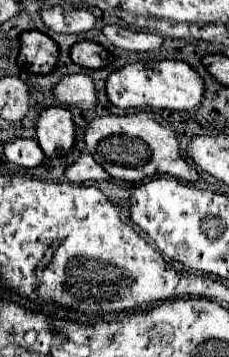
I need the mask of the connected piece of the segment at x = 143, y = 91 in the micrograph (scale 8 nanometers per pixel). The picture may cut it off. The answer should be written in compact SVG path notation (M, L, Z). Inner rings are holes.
M183 61L131 63L109 75L107 95L109 101L121 109L153 107L153 109L171 109L171 111L191 111L201 107L205 99L205 83L201 75Z

